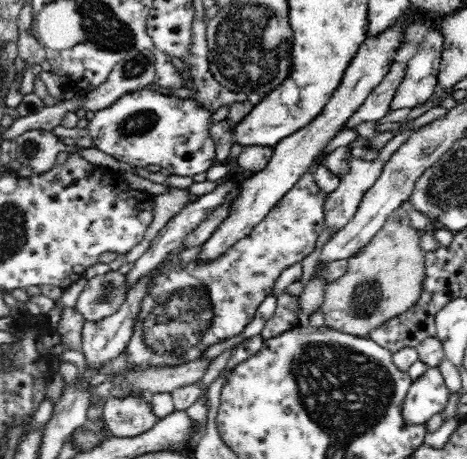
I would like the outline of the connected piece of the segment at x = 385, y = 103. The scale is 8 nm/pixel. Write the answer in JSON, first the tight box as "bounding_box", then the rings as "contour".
{"bounding_box":[345,63,408,129],"contour":[[[393,63],[390,71],[385,75],[383,81],[379,83],[367,99],[347,118],[345,129],[356,129],[365,121],[381,120],[390,111],[389,103],[395,95],[395,91],[404,80],[408,63]]]}

